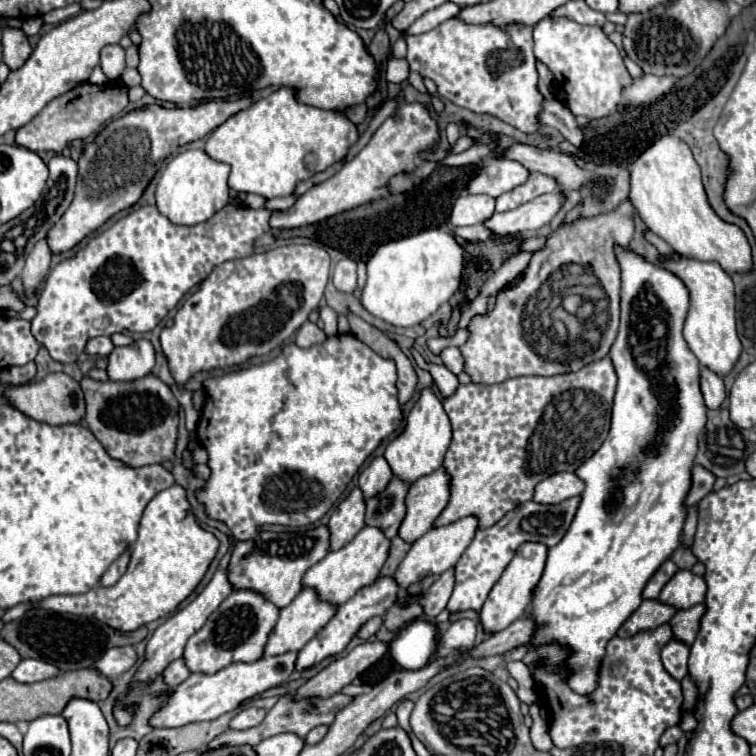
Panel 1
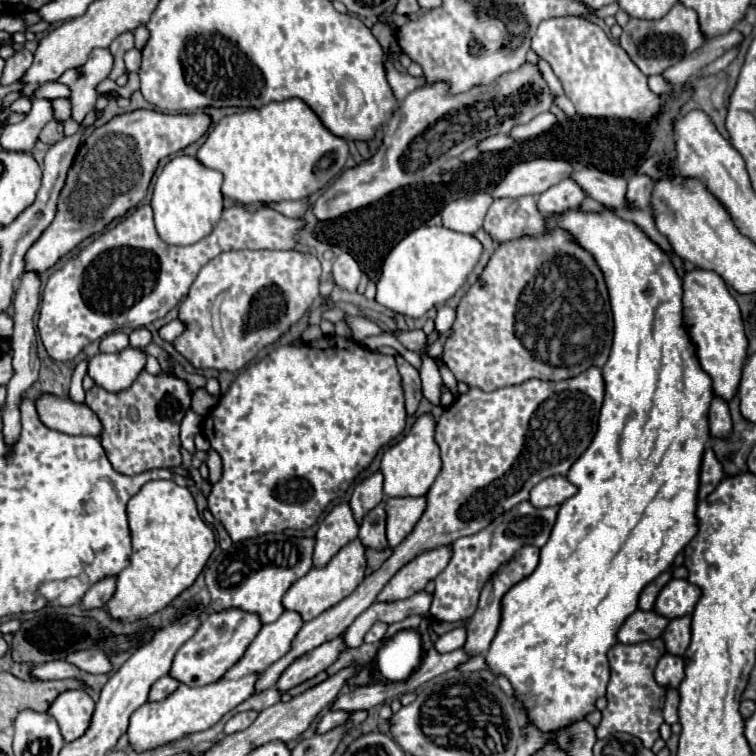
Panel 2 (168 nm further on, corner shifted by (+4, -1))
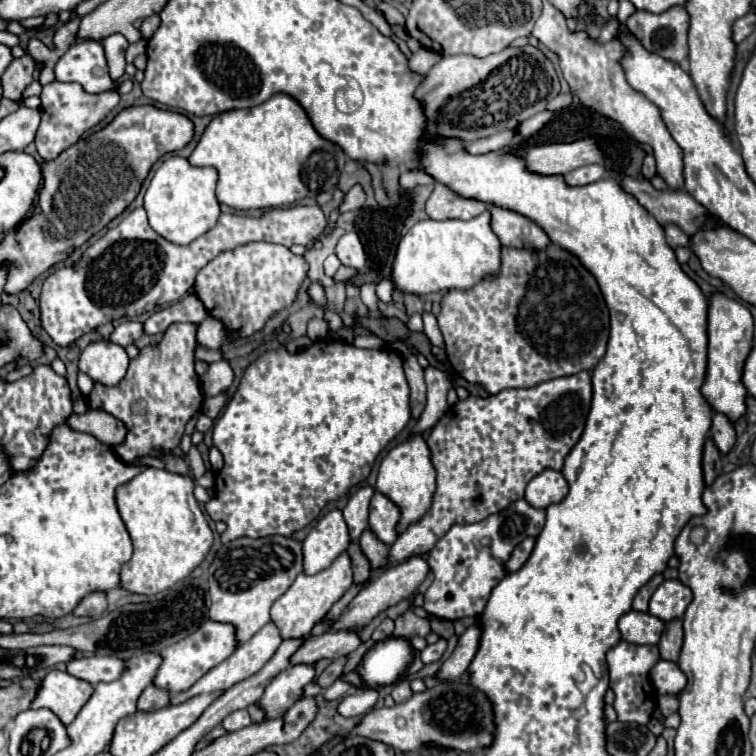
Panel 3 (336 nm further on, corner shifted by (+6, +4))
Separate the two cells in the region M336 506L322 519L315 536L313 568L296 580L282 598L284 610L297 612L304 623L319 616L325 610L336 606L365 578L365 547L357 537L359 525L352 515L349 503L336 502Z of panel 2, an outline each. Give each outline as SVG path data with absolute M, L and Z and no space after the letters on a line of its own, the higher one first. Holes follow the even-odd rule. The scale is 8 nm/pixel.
M336 502L336 506L322 519L315 536L313 567L322 568L340 549L353 542L359 534L359 525L352 515L349 503Z
M357 537L353 542L349 542L347 546L340 549L326 566L313 567L302 578L296 580L282 598L284 610L297 612L304 623L313 620L356 590L362 579L365 578L366 566L365 547Z

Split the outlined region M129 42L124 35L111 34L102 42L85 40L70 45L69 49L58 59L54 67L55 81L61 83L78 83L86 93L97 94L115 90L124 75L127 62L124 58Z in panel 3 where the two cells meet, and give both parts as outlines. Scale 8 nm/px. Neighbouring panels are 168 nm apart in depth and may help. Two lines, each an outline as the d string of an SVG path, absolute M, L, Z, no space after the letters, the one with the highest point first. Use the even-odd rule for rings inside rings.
M115 33L103 39L101 43L105 51L110 79L113 84L117 85L124 75L124 68L127 65L124 51L128 48L129 42L124 38L124 35Z
M85 40L69 47L54 67L55 81L78 83L90 94L115 90L116 85L110 79L101 42Z

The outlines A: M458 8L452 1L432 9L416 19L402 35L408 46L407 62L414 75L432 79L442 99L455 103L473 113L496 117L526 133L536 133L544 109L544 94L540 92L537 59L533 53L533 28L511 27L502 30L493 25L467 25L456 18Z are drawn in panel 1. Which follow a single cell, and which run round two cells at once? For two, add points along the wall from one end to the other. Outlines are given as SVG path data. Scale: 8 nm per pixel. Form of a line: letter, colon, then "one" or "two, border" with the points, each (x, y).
A: two, border (455, 18), (449, 18), (430, 30), (412, 35), (404, 35)

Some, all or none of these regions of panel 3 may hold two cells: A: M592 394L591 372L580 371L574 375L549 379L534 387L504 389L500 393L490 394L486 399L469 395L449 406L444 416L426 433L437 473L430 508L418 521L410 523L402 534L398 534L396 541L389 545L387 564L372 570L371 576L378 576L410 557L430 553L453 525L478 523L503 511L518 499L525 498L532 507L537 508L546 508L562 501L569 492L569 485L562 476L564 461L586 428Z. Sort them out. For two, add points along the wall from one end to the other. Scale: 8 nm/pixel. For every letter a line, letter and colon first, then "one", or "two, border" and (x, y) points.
A: two, border (561, 472), (552, 468), (542, 470), (526, 485), (524, 489), (525, 497)

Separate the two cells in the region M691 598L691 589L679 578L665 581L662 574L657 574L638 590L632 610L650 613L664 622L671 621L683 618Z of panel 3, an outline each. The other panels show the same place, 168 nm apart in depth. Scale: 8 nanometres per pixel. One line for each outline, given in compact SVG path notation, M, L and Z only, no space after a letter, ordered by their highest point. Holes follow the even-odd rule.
M657 574L644 585L640 590L638 590L638 594L635 595L632 610L648 612L649 611L649 601L654 594L654 590L660 586L664 581L664 577L662 574Z
M679 578L663 581L649 601L650 615L662 619L662 621L671 621L674 618L683 618L686 608L690 605L693 598L691 589L681 583Z

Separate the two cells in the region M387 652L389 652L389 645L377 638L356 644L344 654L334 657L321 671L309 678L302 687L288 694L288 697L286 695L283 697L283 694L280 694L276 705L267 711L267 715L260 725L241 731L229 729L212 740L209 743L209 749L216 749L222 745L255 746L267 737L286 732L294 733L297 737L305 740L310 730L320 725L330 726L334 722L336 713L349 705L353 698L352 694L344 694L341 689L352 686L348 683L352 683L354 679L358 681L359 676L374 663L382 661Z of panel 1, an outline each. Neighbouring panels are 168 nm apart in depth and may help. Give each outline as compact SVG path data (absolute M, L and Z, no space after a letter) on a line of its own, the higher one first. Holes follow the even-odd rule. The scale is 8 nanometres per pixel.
M377 638L356 644L344 654L334 657L321 671L291 694L296 698L330 697L341 692L342 688L352 686L348 683L352 683L354 679L358 681L359 676L374 663L382 661L387 652L389 645Z
M338 692L330 697L307 697L296 698L292 694L286 695L280 694L276 705L272 709L267 711L267 715L256 727L250 729L243 729L241 731L229 729L216 737L209 743L209 749L216 749L222 745L258 745L263 739L278 735L279 733L294 733L297 737L301 737L305 740L306 735L310 730L320 725L330 726L334 722L336 713L349 705L352 702L353 695L350 693L344 694L344 692Z

